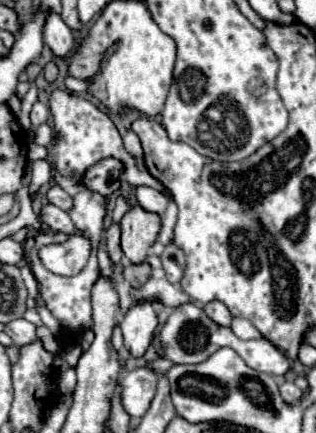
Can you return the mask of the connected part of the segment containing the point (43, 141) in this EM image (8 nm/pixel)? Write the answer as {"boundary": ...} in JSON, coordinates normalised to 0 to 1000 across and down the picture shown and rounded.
{"boundary":[[[133,286],[120,300],[114,300],[114,333],[127,333],[127,337],[152,337],[158,328],[165,328],[165,296],[152,291],[152,286]]]}

